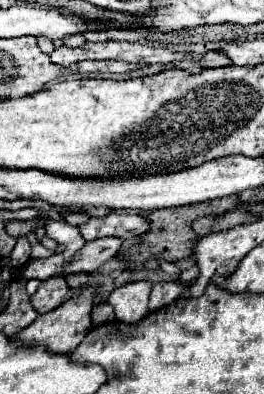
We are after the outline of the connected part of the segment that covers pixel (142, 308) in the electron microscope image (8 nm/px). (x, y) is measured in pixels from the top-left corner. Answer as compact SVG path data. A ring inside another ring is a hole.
M134 281L116 287L108 297L108 305L112 305L116 319L124 323L142 319L148 313L150 287L148 281Z

